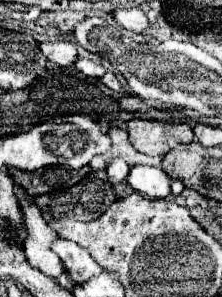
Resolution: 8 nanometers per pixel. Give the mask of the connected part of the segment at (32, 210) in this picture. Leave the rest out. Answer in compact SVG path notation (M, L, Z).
M26 193L20 195L20 207L24 211L24 227L28 233L26 243L22 245L28 263L48 277L60 277L64 273L62 261L50 253L50 241L54 241L56 233L48 227L48 223L42 219L40 209L26 197Z

